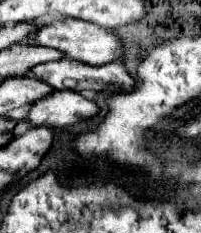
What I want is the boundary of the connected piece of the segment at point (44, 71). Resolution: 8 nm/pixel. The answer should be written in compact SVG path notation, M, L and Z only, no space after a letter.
M49 61L41 63L31 69L31 73L51 85L53 89L69 89L69 91L131 91L137 83L135 77L127 73L121 63L107 63L107 65L77 65L77 61Z

